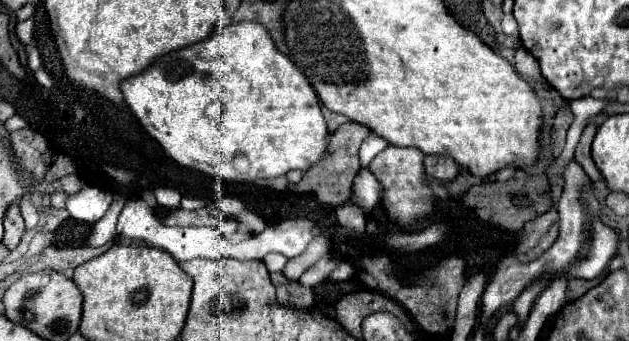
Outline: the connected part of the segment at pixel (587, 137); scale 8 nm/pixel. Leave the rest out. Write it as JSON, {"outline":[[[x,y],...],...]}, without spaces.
{"outline":[[[591,120],[583,134],[581,134],[581,140],[575,148],[575,162],[585,170],[585,174],[591,178],[591,180],[601,180],[601,174],[597,170],[597,166],[593,164],[593,158],[591,158],[591,142],[593,142],[593,136],[595,136],[595,130],[597,130],[597,122]]]}

